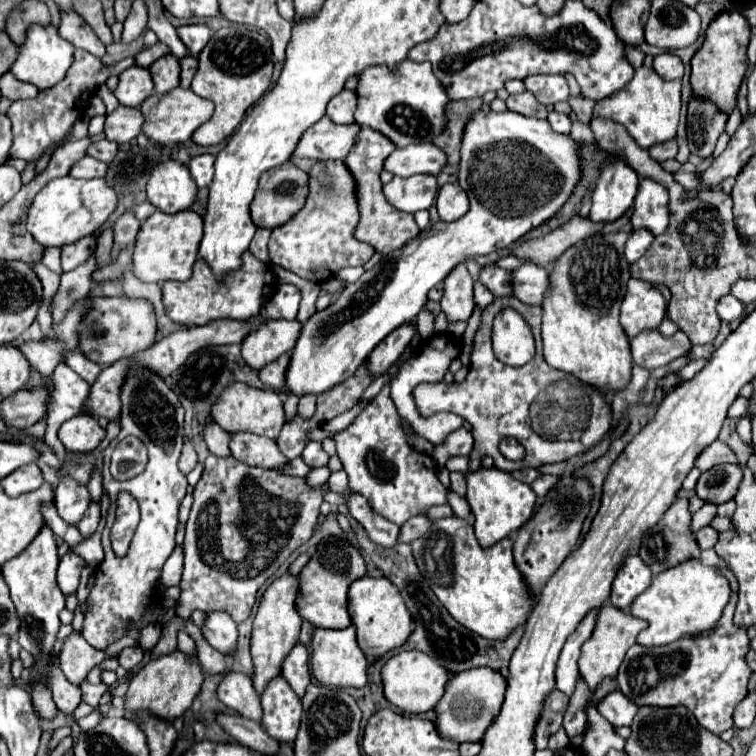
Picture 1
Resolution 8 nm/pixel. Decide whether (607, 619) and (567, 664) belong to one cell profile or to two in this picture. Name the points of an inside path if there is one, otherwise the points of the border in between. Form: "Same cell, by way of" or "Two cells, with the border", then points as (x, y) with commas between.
Two cells, with the border (581, 678), (578, 667), (578, 659), (581, 655), (582, 645), (590, 638), (590, 635), (594, 630), (598, 610)

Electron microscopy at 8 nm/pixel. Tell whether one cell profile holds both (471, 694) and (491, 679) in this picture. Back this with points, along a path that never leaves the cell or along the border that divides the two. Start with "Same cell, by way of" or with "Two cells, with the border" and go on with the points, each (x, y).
Same cell, by way of (480, 684)

